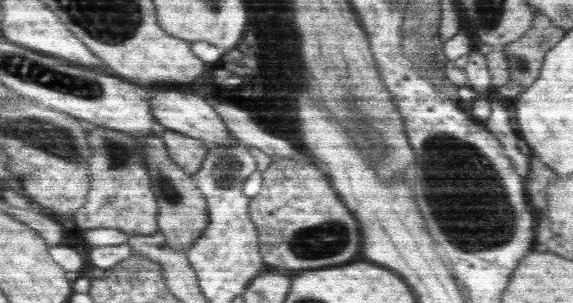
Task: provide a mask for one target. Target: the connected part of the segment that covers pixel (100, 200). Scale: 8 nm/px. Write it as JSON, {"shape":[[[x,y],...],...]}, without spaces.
{"shape":[[[81,119],[81,123],[86,130],[91,131],[87,143],[93,151],[88,161],[91,180],[87,201],[73,220],[77,223],[77,229],[117,229],[129,238],[158,232],[159,208],[152,184],[149,183],[148,169],[142,162],[140,138],[125,135],[127,132],[93,125],[84,119]]]}

